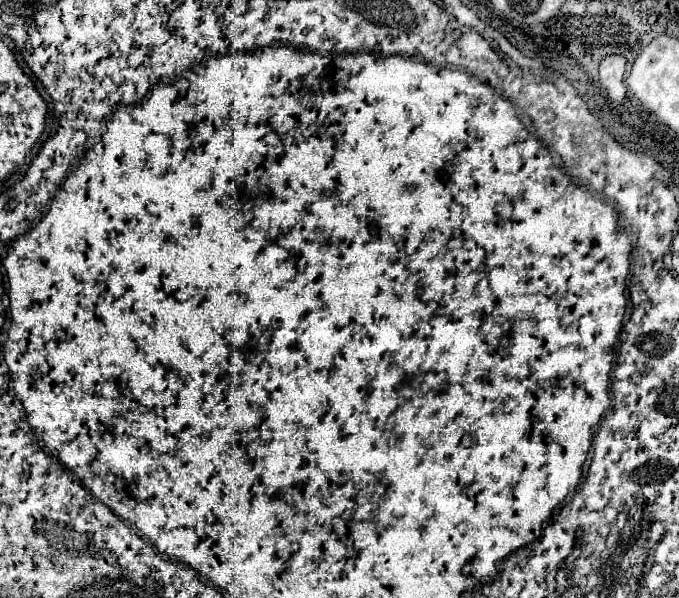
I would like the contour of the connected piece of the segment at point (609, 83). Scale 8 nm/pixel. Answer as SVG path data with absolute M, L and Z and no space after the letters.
M606 56L600 64L600 82L606 86L608 96L614 102L622 102L626 96L626 60L624 56Z

